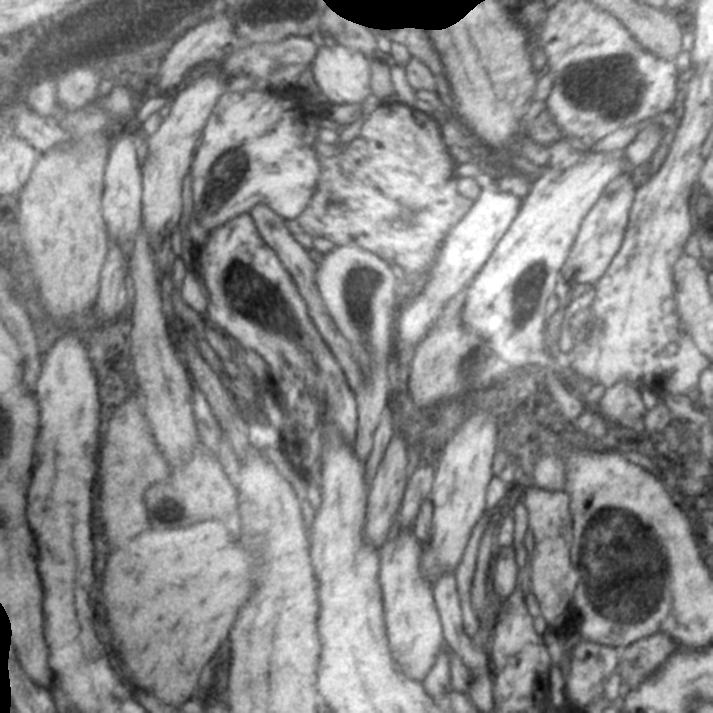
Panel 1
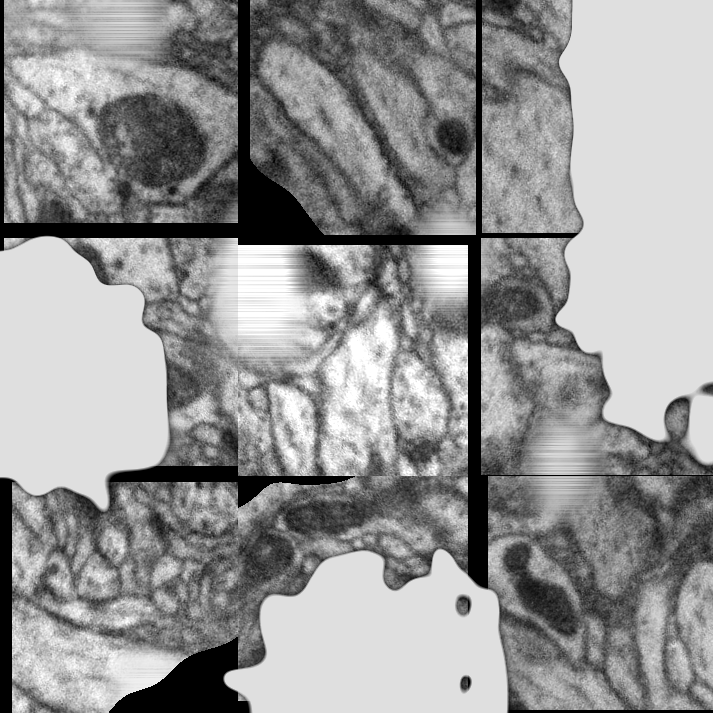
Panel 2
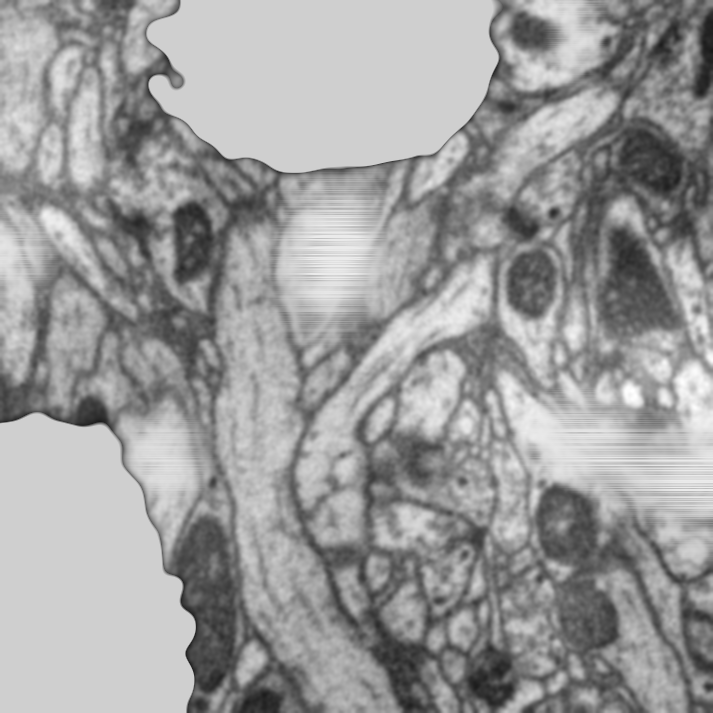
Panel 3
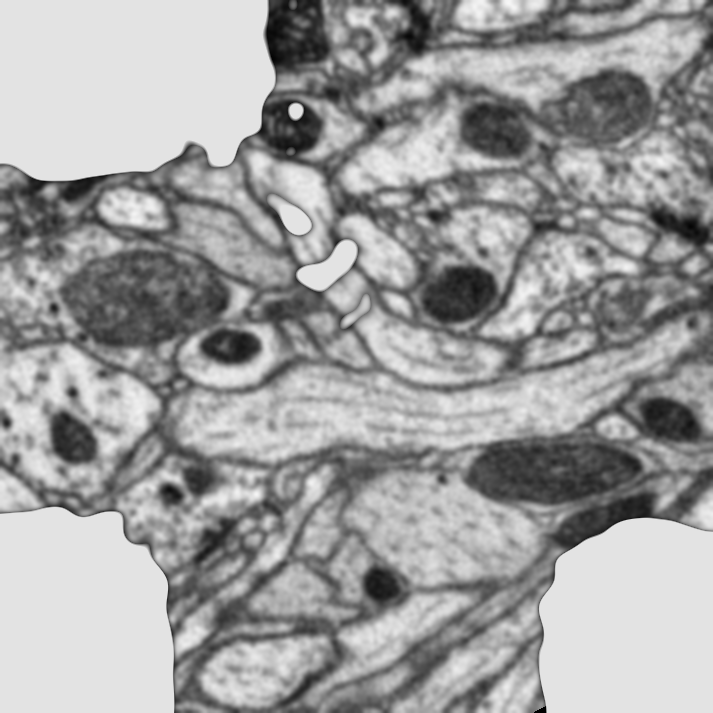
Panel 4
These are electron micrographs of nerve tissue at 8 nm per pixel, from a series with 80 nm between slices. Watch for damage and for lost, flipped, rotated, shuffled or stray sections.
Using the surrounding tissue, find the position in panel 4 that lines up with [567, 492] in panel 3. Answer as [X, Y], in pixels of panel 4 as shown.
[457, 127]

